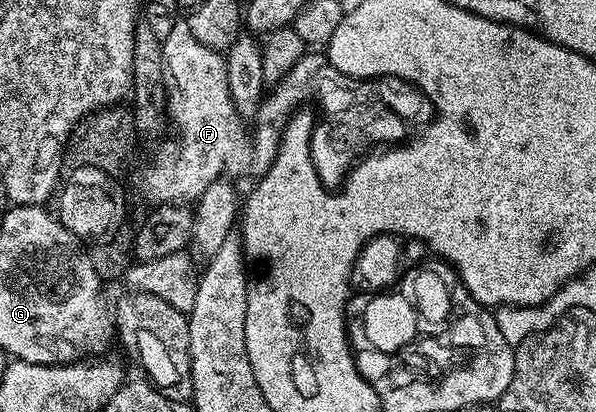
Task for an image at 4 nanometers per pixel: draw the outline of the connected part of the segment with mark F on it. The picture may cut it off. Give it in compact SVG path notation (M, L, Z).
M177 22L174 30L164 41L164 78L168 81L167 119L176 137L168 140L152 156L152 165L140 172L140 192L149 200L149 205L186 204L199 200L216 180L225 174L237 178L252 164L252 140L248 137L245 121L241 120L232 101L226 78L225 57L210 50L190 34L186 22Z

